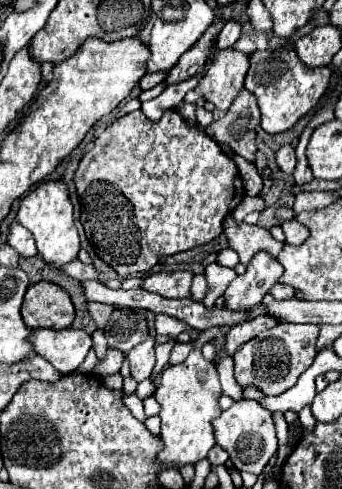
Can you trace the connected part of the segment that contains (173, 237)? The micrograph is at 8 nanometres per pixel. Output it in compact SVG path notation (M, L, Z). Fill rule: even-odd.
M137 109L107 125L95 139L93 147L81 157L75 181L79 181L75 187L81 201L81 223L85 227L85 235L97 249L97 255L121 277L145 273L161 257L193 249L195 245L203 245L219 237L223 233L223 219L231 215L245 197L243 181L233 159L207 133L191 127L177 109L167 109L159 121L147 119L145 113ZM131 253L139 253L137 259L133 259Z

